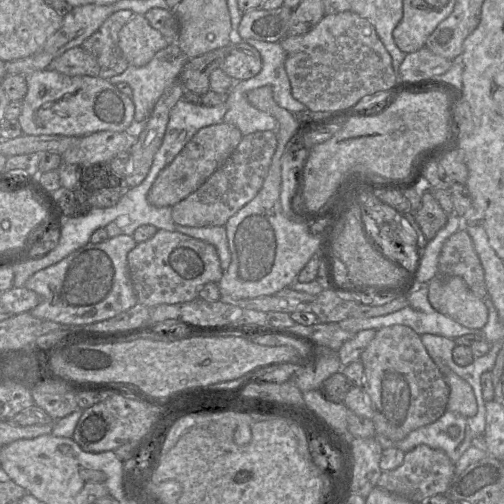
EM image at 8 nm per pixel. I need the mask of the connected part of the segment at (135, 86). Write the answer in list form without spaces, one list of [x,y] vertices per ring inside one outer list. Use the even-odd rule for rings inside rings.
[[[170,43],[159,50],[146,65],[141,67],[128,65],[124,72],[107,79],[114,85],[118,82],[125,82],[130,86],[132,90],[130,98],[135,106],[135,127],[139,127],[145,123],[165,89],[174,81],[179,80],[180,73],[187,60],[188,58],[182,52],[179,45],[177,43]]]

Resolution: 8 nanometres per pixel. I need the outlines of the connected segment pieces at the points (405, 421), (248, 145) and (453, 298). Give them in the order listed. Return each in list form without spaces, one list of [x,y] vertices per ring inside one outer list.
[[[392,325],[376,330],[376,334],[361,354],[364,366],[363,389],[367,394],[376,433],[392,441],[404,439],[410,432],[439,419],[447,410],[450,388],[445,378],[428,354],[421,336],[405,325]]]
[[[256,131],[242,137],[226,161],[194,192],[172,206],[176,225],[224,226],[261,189],[277,146],[275,131]]]
[[[437,275],[428,282],[428,299],[433,308],[457,323],[482,329],[488,320],[488,308],[460,277]]]

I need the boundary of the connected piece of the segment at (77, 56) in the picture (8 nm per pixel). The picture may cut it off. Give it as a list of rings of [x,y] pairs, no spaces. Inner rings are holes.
[[[81,46],[65,51],[53,59],[48,68],[68,76],[86,75],[96,77],[100,71],[97,59]]]

